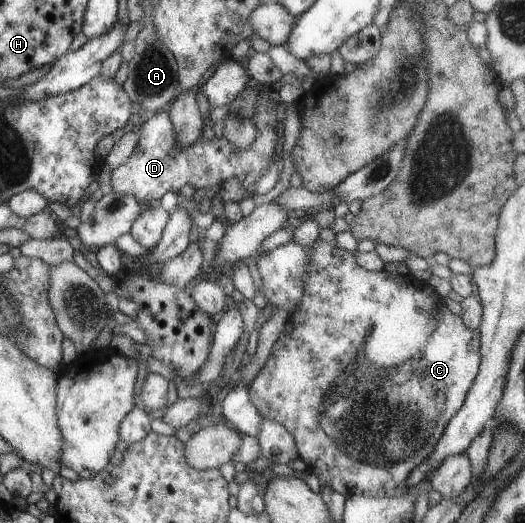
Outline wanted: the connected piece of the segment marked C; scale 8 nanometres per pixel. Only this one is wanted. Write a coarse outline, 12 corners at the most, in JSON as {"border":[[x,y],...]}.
{"border":[[318,231],[247,388],[343,497],[399,497],[477,375],[426,281]]}

